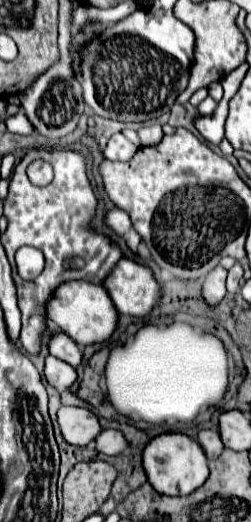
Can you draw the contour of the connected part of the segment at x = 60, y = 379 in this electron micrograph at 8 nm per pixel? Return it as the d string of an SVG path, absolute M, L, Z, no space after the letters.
M47 357L45 359L45 379L51 387L55 387L57 391L63 391L75 383L77 373L65 361L57 361L55 357Z

